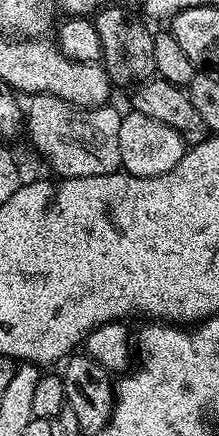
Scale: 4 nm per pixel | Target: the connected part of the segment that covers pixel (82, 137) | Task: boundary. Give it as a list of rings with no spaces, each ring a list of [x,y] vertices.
[[[36,94],[26,104],[26,134],[32,138],[36,152],[53,168],[60,178],[73,176],[108,176],[111,172],[121,171],[120,151],[118,150],[118,126],[122,115],[121,109],[105,106],[102,108],[79,108],[70,102],[62,102],[62,98],[54,98],[50,94]]]

